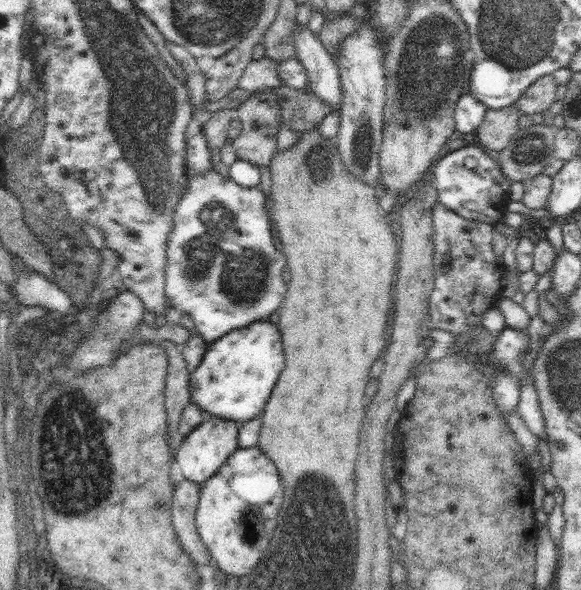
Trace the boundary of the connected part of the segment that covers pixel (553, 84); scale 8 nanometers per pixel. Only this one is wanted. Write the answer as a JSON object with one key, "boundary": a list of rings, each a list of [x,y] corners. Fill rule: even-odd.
{"boundary":[[[553,74],[542,76],[528,86],[516,105],[524,115],[542,114],[556,101],[557,87],[558,83]]]}

